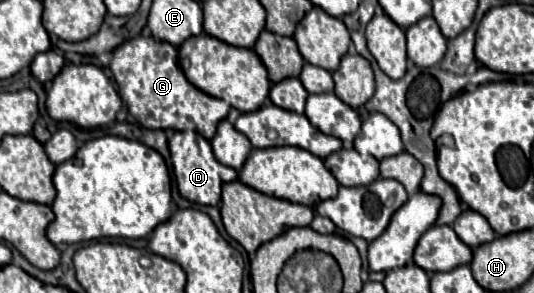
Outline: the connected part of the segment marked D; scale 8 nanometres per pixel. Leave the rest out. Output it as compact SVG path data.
M191 130L173 132L169 138L169 150L171 150L171 164L173 164L177 188L183 198L187 198L195 204L217 206L221 202L221 186L237 180L237 170L217 162L209 140L197 132L191 132Z

